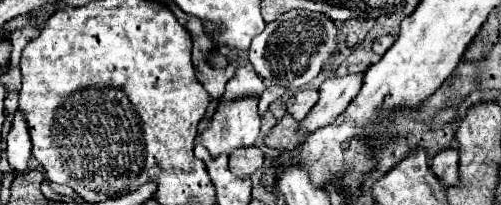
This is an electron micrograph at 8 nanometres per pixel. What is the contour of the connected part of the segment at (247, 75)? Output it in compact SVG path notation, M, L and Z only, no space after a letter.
M251 63L235 67L235 77L227 81L225 95L221 97L223 103L231 103L243 97L261 97L265 91L265 81L255 73Z

